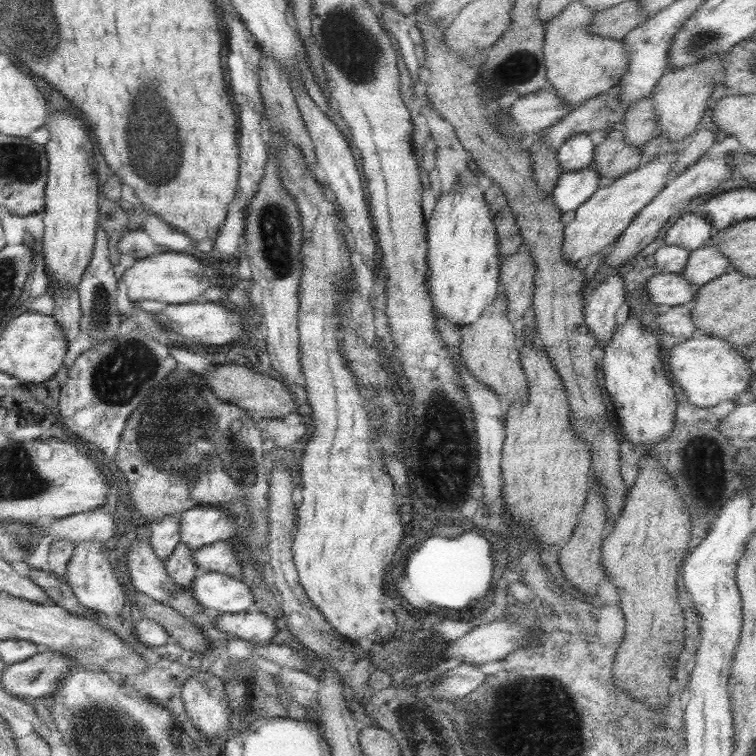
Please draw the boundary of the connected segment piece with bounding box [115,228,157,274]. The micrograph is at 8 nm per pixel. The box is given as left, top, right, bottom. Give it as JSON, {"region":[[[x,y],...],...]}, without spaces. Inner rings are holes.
{"region":[[[140,228],[128,231],[121,236],[119,243],[117,243],[117,253],[119,253],[119,256],[115,273],[120,274],[125,268],[129,268],[133,262],[137,262],[137,259],[141,260],[141,258],[156,252],[157,245]]]}

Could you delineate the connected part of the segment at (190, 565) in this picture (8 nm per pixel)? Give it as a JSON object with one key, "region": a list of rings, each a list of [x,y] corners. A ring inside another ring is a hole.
{"region":[[[179,541],[163,564],[167,577],[169,577],[175,585],[186,589],[189,589],[191,580],[193,580],[198,573],[192,554],[193,550],[189,549],[185,543]]]}

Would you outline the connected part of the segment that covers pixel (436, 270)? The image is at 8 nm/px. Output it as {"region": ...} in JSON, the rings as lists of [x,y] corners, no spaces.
{"region":[[[457,184],[452,190],[439,196],[436,201],[435,208],[431,211],[431,216],[424,222],[425,226],[425,243],[426,243],[426,286],[428,288],[428,294],[434,307],[434,315],[441,315],[445,321],[453,323],[455,327],[459,328],[463,325],[475,322],[481,312],[485,310],[488,305],[494,300],[495,295],[498,293],[499,283],[497,276],[499,276],[499,249],[497,248],[497,236],[493,225],[493,212],[487,207],[486,201],[484,200],[484,194],[469,194],[469,186],[463,186],[463,184]]]}

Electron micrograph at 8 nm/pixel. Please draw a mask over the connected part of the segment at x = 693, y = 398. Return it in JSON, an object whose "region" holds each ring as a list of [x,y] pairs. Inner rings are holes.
{"region":[[[695,336],[675,343],[664,358],[664,366],[674,386],[681,388],[687,402],[699,408],[710,408],[721,400],[735,401],[747,390],[751,372],[748,361],[739,351],[719,337]]]}

